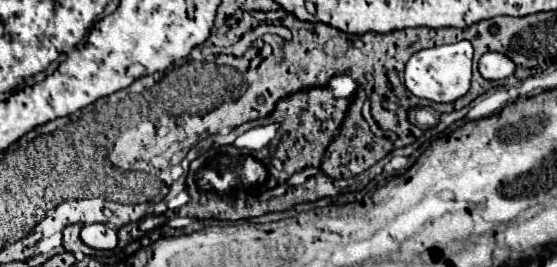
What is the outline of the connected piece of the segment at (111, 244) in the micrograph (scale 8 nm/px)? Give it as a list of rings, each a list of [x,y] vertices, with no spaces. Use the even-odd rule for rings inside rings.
[[[84,225],[80,233],[82,241],[92,247],[92,249],[102,249],[102,251],[112,251],[116,249],[116,231],[106,229],[104,225]]]

